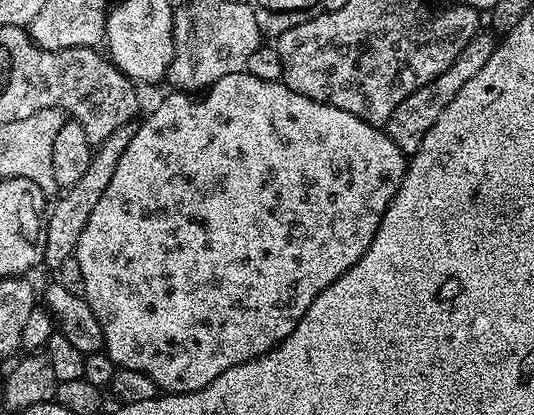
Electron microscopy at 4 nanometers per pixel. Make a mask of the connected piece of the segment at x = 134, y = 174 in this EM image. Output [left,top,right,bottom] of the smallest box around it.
[76,74,407,394]

